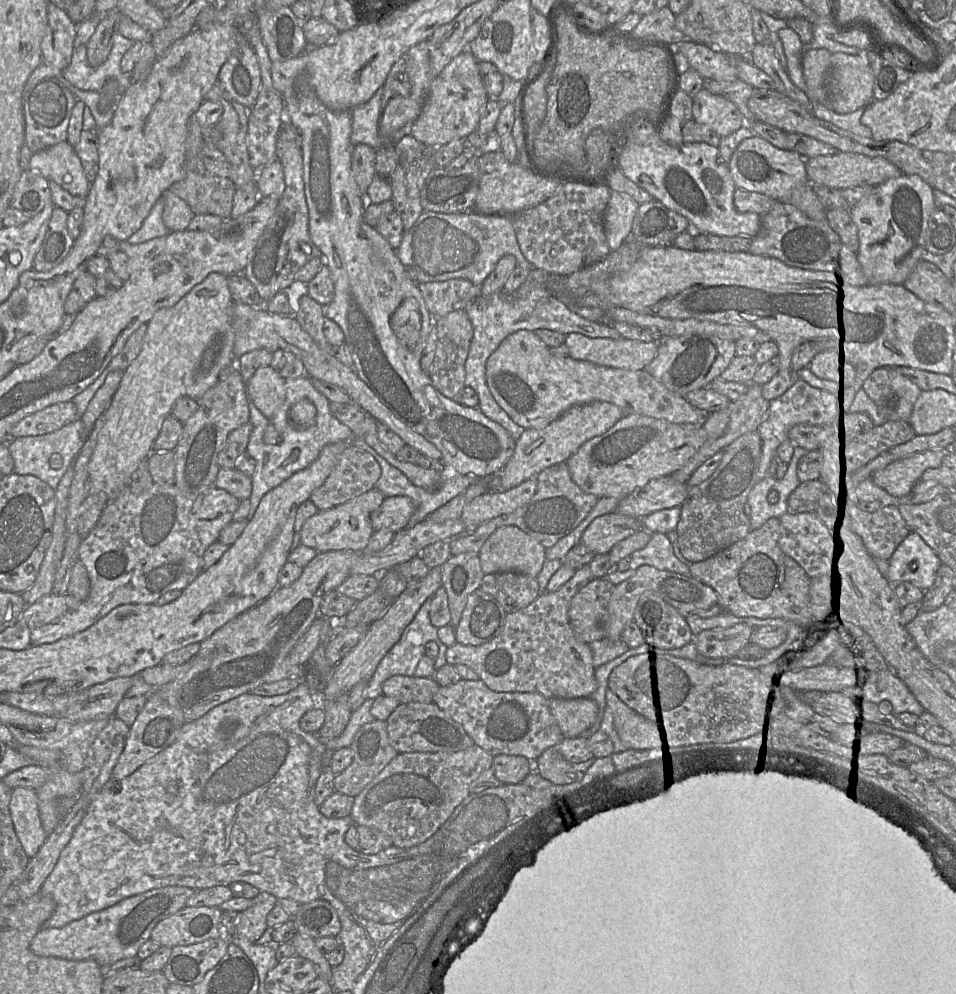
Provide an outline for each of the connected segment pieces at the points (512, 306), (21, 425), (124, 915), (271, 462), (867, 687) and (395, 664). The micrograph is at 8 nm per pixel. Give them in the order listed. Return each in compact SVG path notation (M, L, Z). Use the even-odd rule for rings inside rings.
M537 287L528 294L520 296L517 296L516 292L509 296L501 292L490 298L480 297L471 303L470 308L468 306L466 311L474 328L474 335L465 364L466 386L470 386L478 393L478 409L488 418L505 428L516 441L526 429L515 423L499 406L491 394L486 381L487 360L507 336L518 330L526 329L535 331L540 328L545 328L565 335L569 333L580 333L590 338L622 338L621 334L616 331L611 324L592 322L572 311L568 305L552 293L548 287Z
M73 401L50 405L43 410L26 416L9 431L9 438L39 436L55 432L77 419Z
M166 886L151 889L121 900L113 906L91 913L61 928L44 928L35 935L30 950L40 957L65 960L95 960L108 966L121 959L134 957L140 947L150 939L158 922L186 907L186 902L196 891L183 886Z
M308 375L299 378L285 378L286 398L283 404L276 410L274 416L269 419L248 398L250 410L249 422L253 425L246 452L256 460L256 470L252 479L252 493L250 496L250 511L247 516L250 522L259 506L262 497L269 491L280 485L294 473L307 468L319 456L322 448L331 443L348 442L354 437L353 431L341 423L331 412L330 401L320 393L311 382ZM301 399L310 400L317 409L316 423L306 430L296 429L289 421L290 408ZM273 425L280 434L282 440L279 444L266 444L263 435L266 428Z
M891 669L859 675L859 681L849 685L848 689L834 692L847 692L854 700L864 703L878 704L888 700L892 704L892 713L896 715L909 712L920 716L925 711L907 685Z
M432 596L423 603L421 608L415 615L413 621L404 630L400 640L382 658L377 668L375 669L372 677L368 681L368 685L366 688L366 699L375 699L378 696L382 695L381 690L384 681L394 675L397 675L396 673L392 672L400 671L400 669L406 669L408 667L411 668L412 665L414 667L414 670L416 670L420 659L425 655L425 646L430 641L438 643L440 647L439 653L435 658L435 670L439 670L442 666L447 664L446 651L448 647L439 639L438 628L432 625L429 617L429 609L431 603Z

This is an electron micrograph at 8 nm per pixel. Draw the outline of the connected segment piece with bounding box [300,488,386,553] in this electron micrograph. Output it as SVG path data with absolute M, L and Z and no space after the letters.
M376 488L361 494L343 504L328 510L318 511L308 518L300 532L300 544L321 552L354 551L362 552L374 533L370 515L384 501L385 495Z

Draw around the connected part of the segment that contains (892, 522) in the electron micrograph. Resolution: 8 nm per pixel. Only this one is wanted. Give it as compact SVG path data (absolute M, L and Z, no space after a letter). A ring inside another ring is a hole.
M856 500L855 528L868 553L874 559L889 560L896 548L911 532L898 505L883 505L875 512L858 508Z

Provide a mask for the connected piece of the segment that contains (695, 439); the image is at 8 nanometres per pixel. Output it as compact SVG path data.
M625 414L605 433L586 441L567 461L572 480L598 498L622 499L650 480L681 469L707 438L703 425L678 424L639 414Z

